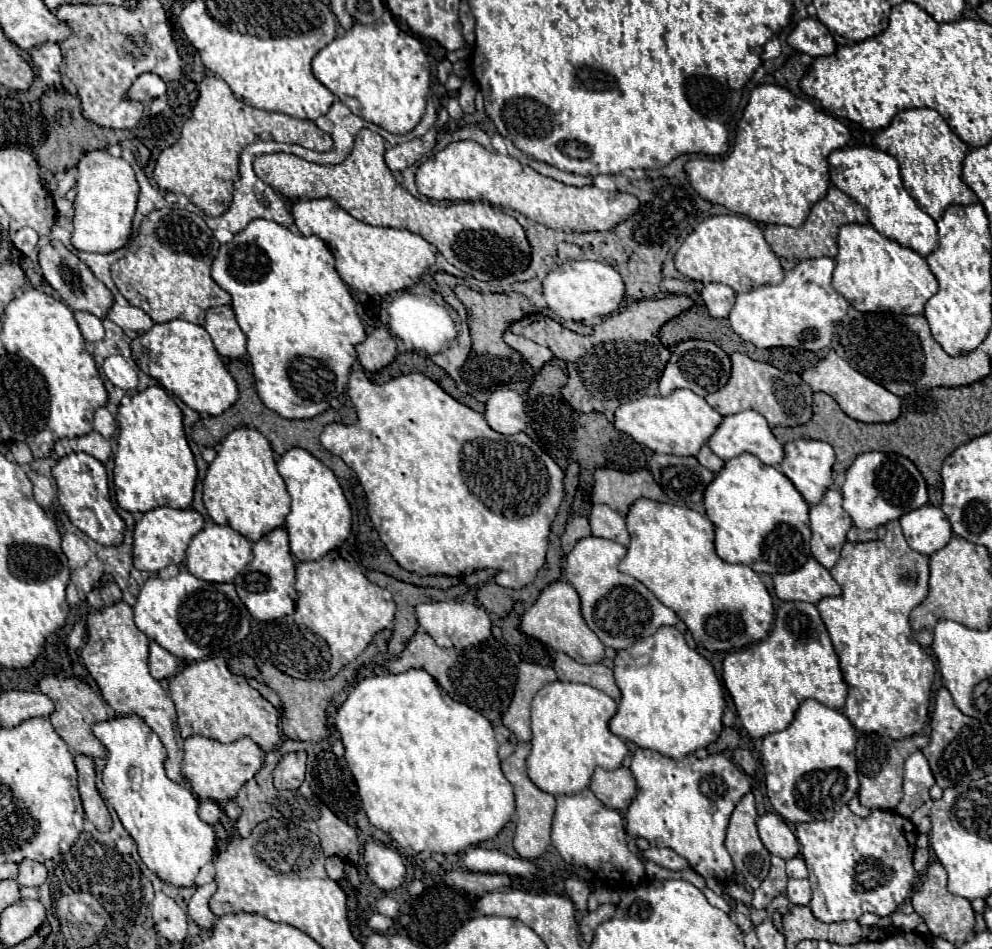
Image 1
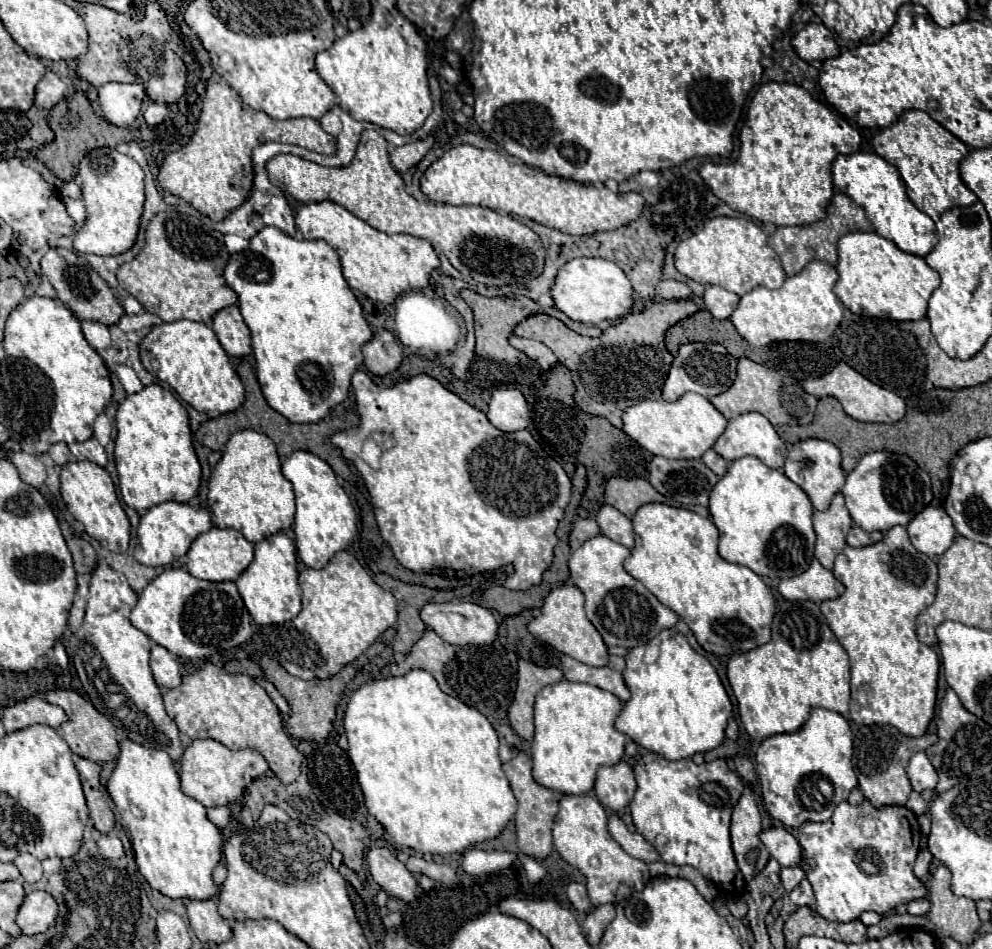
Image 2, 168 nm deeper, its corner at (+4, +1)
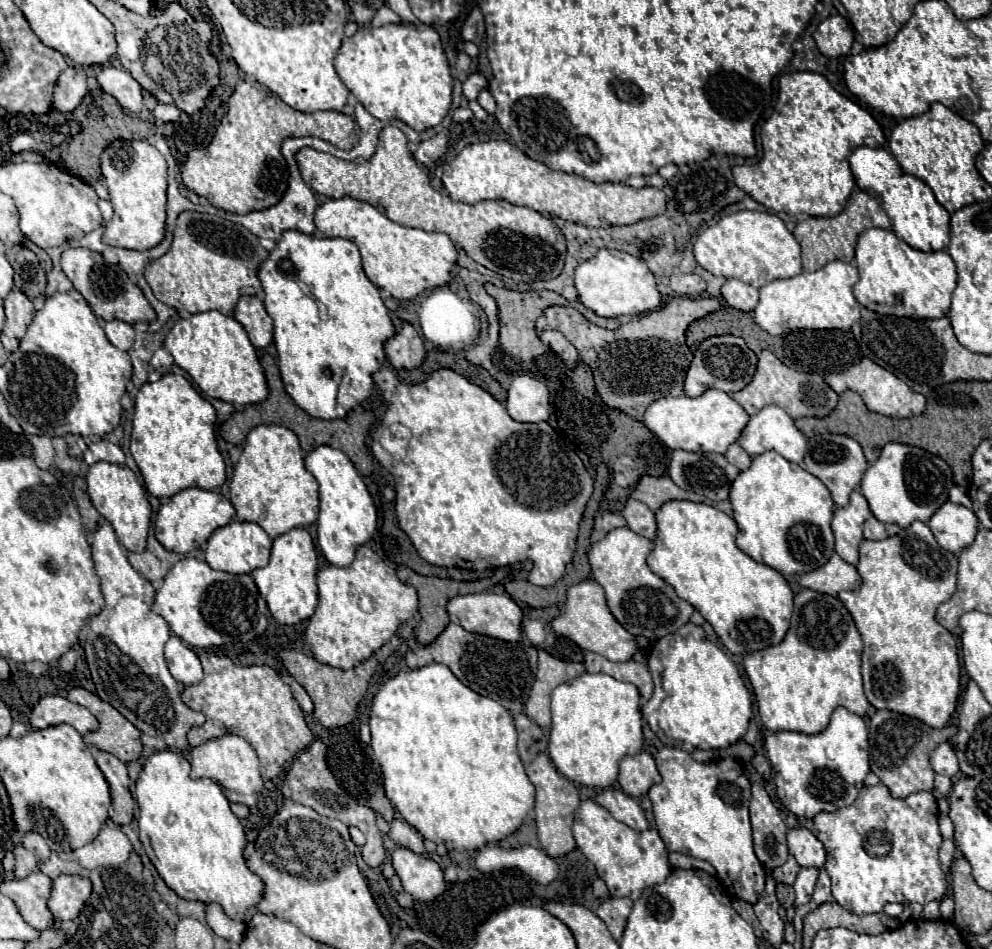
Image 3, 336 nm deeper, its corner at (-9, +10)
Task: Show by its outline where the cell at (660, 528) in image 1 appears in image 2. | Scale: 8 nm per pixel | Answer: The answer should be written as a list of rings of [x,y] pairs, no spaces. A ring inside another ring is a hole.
[[[649,503],[639,507],[633,527],[635,547],[625,561],[627,573],[677,613],[705,651],[747,653],[771,639],[775,597],[749,567],[733,565],[717,553],[719,529],[709,519],[687,509]]]

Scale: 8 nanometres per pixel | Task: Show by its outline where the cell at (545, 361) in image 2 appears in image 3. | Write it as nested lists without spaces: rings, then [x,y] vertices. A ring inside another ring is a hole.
[[[540,332],[540,340],[550,346],[570,368],[578,362],[578,350],[560,332]]]

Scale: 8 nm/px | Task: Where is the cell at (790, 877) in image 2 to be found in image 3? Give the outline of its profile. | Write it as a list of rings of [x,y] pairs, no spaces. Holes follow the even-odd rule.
[[[800,868],[800,872],[798,872],[798,876],[796,876],[796,882],[794,882],[796,902],[787,909],[785,924],[792,923],[796,907],[800,906],[800,904],[810,902],[810,896],[812,896],[812,892],[814,892],[816,880],[818,880],[818,870],[816,870],[816,868]]]

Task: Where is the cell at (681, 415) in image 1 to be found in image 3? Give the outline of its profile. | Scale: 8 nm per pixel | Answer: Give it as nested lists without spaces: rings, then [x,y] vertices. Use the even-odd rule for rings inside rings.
[[[710,388],[698,398],[678,396],[678,398],[660,398],[646,408],[644,426],[658,436],[668,448],[688,450],[688,452],[720,452],[738,440],[740,432],[748,424],[746,410],[734,402],[726,392]]]

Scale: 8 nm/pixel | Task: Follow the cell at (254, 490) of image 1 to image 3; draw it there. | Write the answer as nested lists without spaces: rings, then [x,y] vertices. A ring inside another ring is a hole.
[[[260,424],[252,428],[246,436],[246,444],[242,450],[242,456],[238,458],[238,464],[234,466],[234,474],[230,480],[230,502],[236,508],[236,518],[254,522],[270,538],[276,538],[292,528],[298,526],[310,526],[318,518],[318,482],[304,470],[304,458],[298,446],[298,438],[292,430],[284,426],[274,426],[274,424]]]

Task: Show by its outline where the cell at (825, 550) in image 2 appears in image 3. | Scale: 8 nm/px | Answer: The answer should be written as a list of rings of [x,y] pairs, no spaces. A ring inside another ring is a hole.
[[[854,490],[850,494],[848,506],[834,510],[832,532],[836,538],[836,552],[848,564],[858,562],[858,544],[862,542],[862,524],[866,518],[870,518],[870,514],[872,512],[868,508],[868,502],[860,494],[860,490]]]

